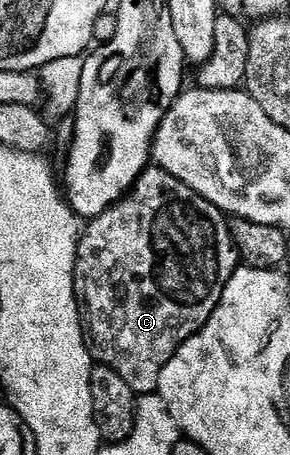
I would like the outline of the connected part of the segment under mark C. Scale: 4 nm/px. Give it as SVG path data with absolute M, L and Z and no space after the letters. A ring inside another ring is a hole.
M149 166L140 174L137 182L123 199L113 206L109 206L109 210L105 210L105 214L94 217L88 224L91 225L88 228L86 225L79 237L79 249L75 263L75 294L79 298L85 335L89 341L92 357L98 363L117 370L117 374L121 374L121 378L125 378L125 382L129 382L129 386L139 396L158 393L161 370L165 370L165 366L169 366L169 362L177 354L181 345L193 334L200 332L205 326L205 322L209 322L213 310L217 310L217 306L221 302L221 294L225 290L229 278L233 278L236 268L240 267L241 257L231 237L228 217L217 206L213 206L213 202L209 202L205 198L201 198L201 194L189 190L189 186L185 186L185 182L173 178L173 174L169 174L164 168Z

